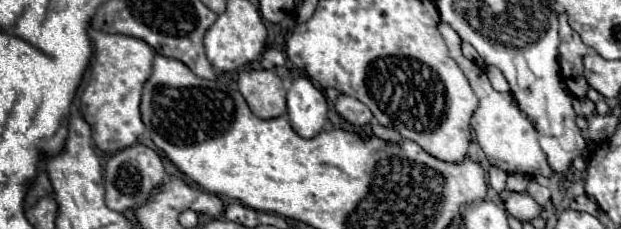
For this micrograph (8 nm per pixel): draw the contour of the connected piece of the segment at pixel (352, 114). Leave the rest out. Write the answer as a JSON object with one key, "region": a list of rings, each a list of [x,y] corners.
{"region":[[[340,94],[334,108],[336,108],[338,116],[342,120],[346,120],[350,126],[366,126],[372,120],[372,112],[362,102],[358,102],[356,98],[350,98],[350,96]]]}

